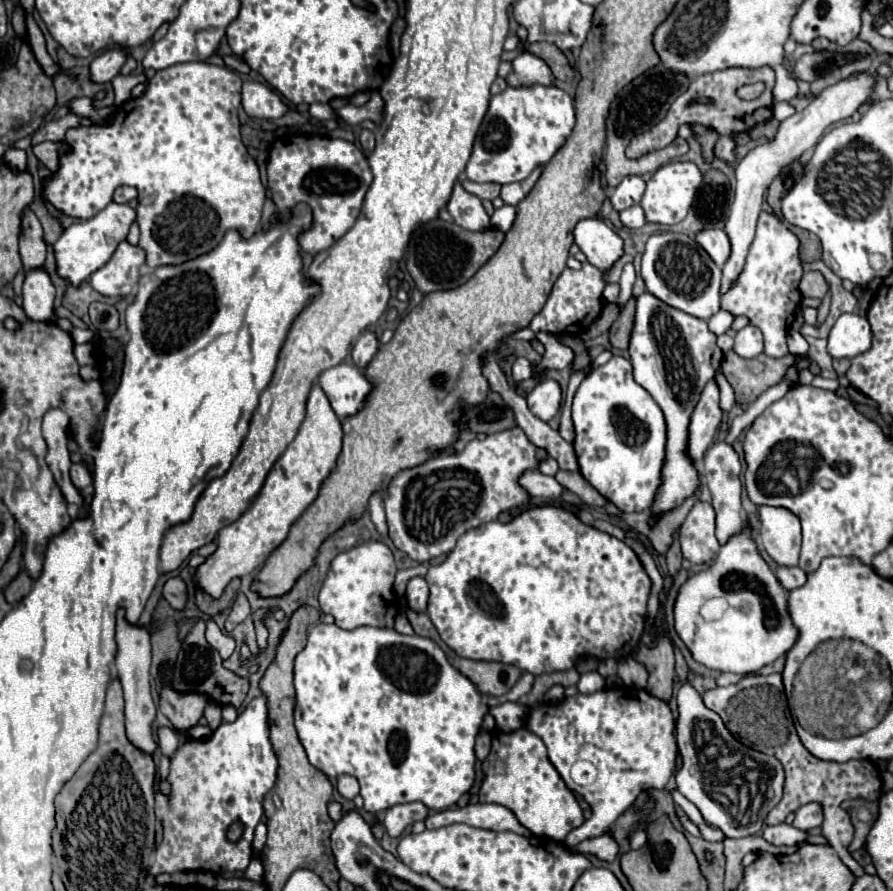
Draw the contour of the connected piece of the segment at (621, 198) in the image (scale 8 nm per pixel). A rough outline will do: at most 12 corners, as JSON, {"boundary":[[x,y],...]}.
{"boundary":[[626,176],[616,188],[608,190],[618,212],[640,204],[644,180]]}

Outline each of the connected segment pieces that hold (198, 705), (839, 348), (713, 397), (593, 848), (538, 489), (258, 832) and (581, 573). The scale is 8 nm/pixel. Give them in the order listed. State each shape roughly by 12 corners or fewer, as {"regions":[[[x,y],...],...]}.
{"regions":[[[166,682],[160,712],[176,730],[188,732],[200,722],[202,694],[178,694]],[[842,314],[828,336],[832,358],[854,358],[870,346],[864,316]],[[710,380],[688,424],[688,458],[702,462],[720,426],[718,386]],[[610,834],[584,840],[572,850],[596,854],[612,862],[618,856],[618,844]],[[526,470],[520,484],[536,500],[564,494],[554,476]],[[264,822],[256,826],[252,848],[256,852],[264,848],[266,832]],[[556,506],[462,534],[428,616],[534,676],[634,652],[638,554]]]}

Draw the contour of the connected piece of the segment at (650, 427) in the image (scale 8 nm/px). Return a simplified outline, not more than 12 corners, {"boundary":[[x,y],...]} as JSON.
{"boundary":[[630,360],[584,378],[582,476],[622,512],[662,486],[666,422]]}

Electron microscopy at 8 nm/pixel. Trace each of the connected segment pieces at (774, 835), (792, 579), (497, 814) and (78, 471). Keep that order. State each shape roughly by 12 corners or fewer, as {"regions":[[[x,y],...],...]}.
{"regions":[[[790,824],[766,826],[762,838],[772,846],[794,846],[806,832]],[[760,551],[778,574],[786,590],[804,586],[806,573],[799,567],[776,566],[766,551]],[[470,804],[434,812],[430,830],[456,822],[532,836],[516,814],[500,804]],[[72,464],[70,478],[78,490],[92,484],[82,464]]]}

